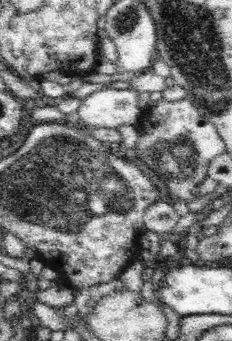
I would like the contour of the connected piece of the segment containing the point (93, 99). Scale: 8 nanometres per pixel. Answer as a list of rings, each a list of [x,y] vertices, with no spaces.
[[[106,88],[94,91],[82,99],[78,106],[79,119],[88,126],[117,129],[123,125],[137,125],[142,119],[142,109],[138,108],[138,91],[133,89]]]

